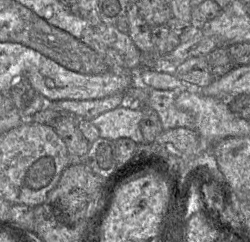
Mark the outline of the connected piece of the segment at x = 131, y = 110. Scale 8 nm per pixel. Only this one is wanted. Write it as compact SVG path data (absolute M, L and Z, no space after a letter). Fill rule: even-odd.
M132 103L101 113L90 121L99 129L99 135L112 141L120 138L130 138L137 144L143 143L140 122L143 108Z

